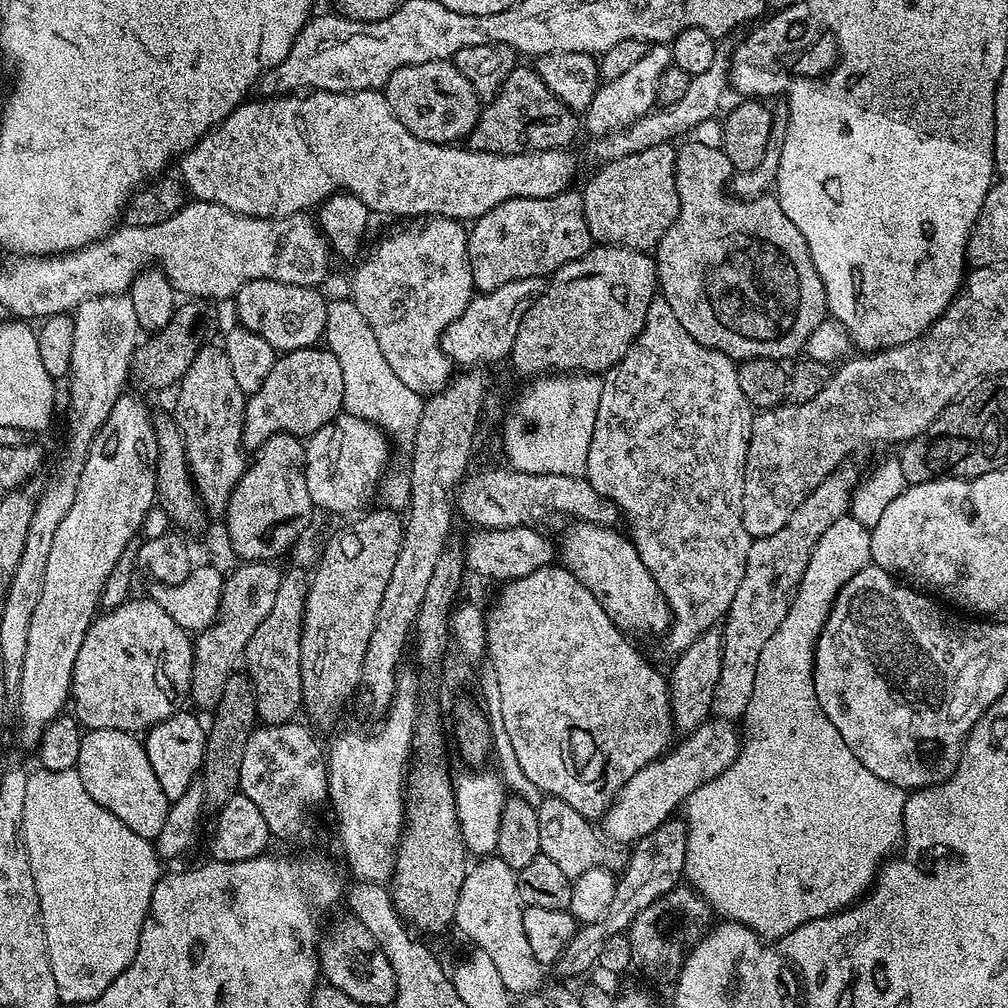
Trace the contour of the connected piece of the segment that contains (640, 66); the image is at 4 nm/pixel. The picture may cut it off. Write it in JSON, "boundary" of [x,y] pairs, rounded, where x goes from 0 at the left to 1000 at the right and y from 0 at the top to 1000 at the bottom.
{"boundary":[[[651,42],[646,45],[641,56],[630,62],[621,73],[596,82],[588,94],[588,100],[581,108],[583,127],[588,131],[587,135],[592,137],[617,130],[619,127],[625,126],[631,119],[637,118],[647,111],[653,103],[652,91],[655,77],[667,63],[666,47],[662,43]]]}

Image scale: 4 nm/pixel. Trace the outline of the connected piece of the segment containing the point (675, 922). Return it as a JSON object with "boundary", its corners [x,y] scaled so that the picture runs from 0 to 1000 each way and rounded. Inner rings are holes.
{"boundary":[[[672,879],[655,889],[629,911],[621,925],[622,938],[627,941],[630,959],[651,972],[670,973],[684,944],[706,924],[708,901],[689,881]],[[623,931],[623,932],[622,932]]]}

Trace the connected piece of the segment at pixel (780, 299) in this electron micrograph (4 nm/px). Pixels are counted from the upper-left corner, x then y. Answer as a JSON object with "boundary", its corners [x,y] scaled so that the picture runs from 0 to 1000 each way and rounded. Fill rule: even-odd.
{"boundary":[[[687,139],[672,152],[671,181],[675,212],[649,247],[658,293],[685,335],[701,345],[719,349],[726,357],[739,359],[756,356],[757,349],[784,349],[788,355],[793,354],[799,348],[794,337],[800,340],[822,313],[821,297],[815,276],[804,256],[800,236],[796,236],[788,220],[782,222],[784,216],[778,218],[780,214],[774,214],[774,199],[762,192],[750,196],[750,210],[746,210],[746,230],[742,230],[742,238],[738,238],[738,234],[730,234],[730,230],[722,230],[722,234],[702,234],[702,246],[710,242],[710,246],[702,250],[706,258],[698,258],[698,254],[694,254],[698,238],[694,238],[694,230],[690,230],[690,202],[714,198],[714,183],[722,187],[725,173],[725,161],[713,146],[706,147],[694,139]]]}

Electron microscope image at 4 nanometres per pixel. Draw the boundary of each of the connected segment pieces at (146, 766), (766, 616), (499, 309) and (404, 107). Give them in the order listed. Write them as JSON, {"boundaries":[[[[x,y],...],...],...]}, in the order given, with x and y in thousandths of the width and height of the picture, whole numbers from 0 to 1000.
{"boundaries":[[[[108,722],[86,723],[81,729],[74,764],[81,772],[85,788],[126,821],[133,823],[133,827],[154,834],[155,829],[168,820],[169,796],[157,777],[153,760],[149,760],[149,752],[138,729]]],[[[828,471],[819,473],[799,494],[791,514],[772,530],[747,535],[740,554],[740,569],[736,573],[736,581],[732,583],[728,601],[731,630],[721,640],[714,679],[709,682],[709,692],[706,695],[706,706],[711,713],[729,715],[737,711],[749,685],[754,648],[786,604],[790,585],[800,569],[812,538],[819,526],[823,526],[823,522],[827,522],[827,518],[831,518],[831,514],[842,507],[843,488],[829,484],[829,475]]],[[[511,278],[489,290],[469,293],[462,308],[441,327],[438,337],[440,350],[454,363],[484,363],[495,357],[503,358],[508,352],[515,321],[529,297],[528,285],[527,278]]],[[[432,60],[431,62],[419,62],[415,65],[399,65],[387,73],[387,77],[381,82],[379,88],[381,96],[387,101],[387,109],[411,133],[411,137],[419,137],[428,143],[451,144],[459,140],[472,128],[472,120],[476,118],[478,100],[472,94],[470,85],[459,75],[448,60]]]]}

